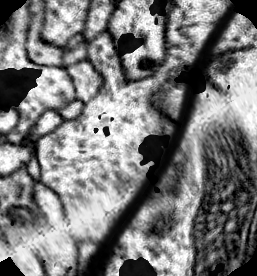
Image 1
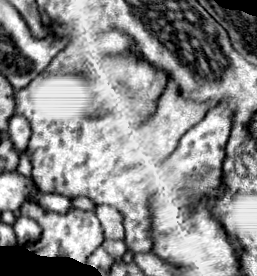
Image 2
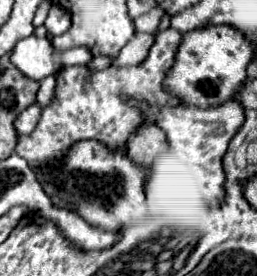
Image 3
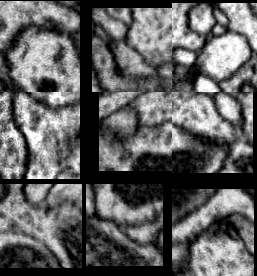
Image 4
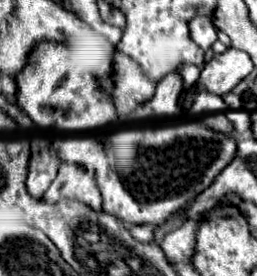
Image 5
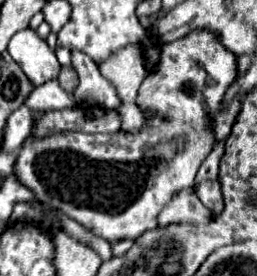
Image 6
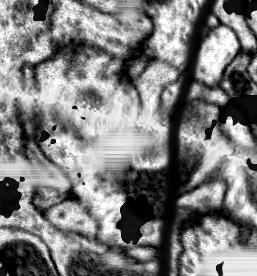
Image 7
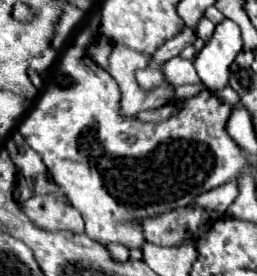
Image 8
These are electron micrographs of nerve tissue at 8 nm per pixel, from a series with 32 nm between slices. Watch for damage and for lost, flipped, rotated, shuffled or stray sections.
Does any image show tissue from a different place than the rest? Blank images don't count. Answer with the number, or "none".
none

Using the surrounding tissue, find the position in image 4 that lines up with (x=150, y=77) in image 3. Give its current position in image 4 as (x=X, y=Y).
(x=110, y=84)

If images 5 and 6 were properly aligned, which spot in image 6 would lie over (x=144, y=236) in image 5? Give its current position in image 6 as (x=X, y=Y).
(x=113, y=248)

